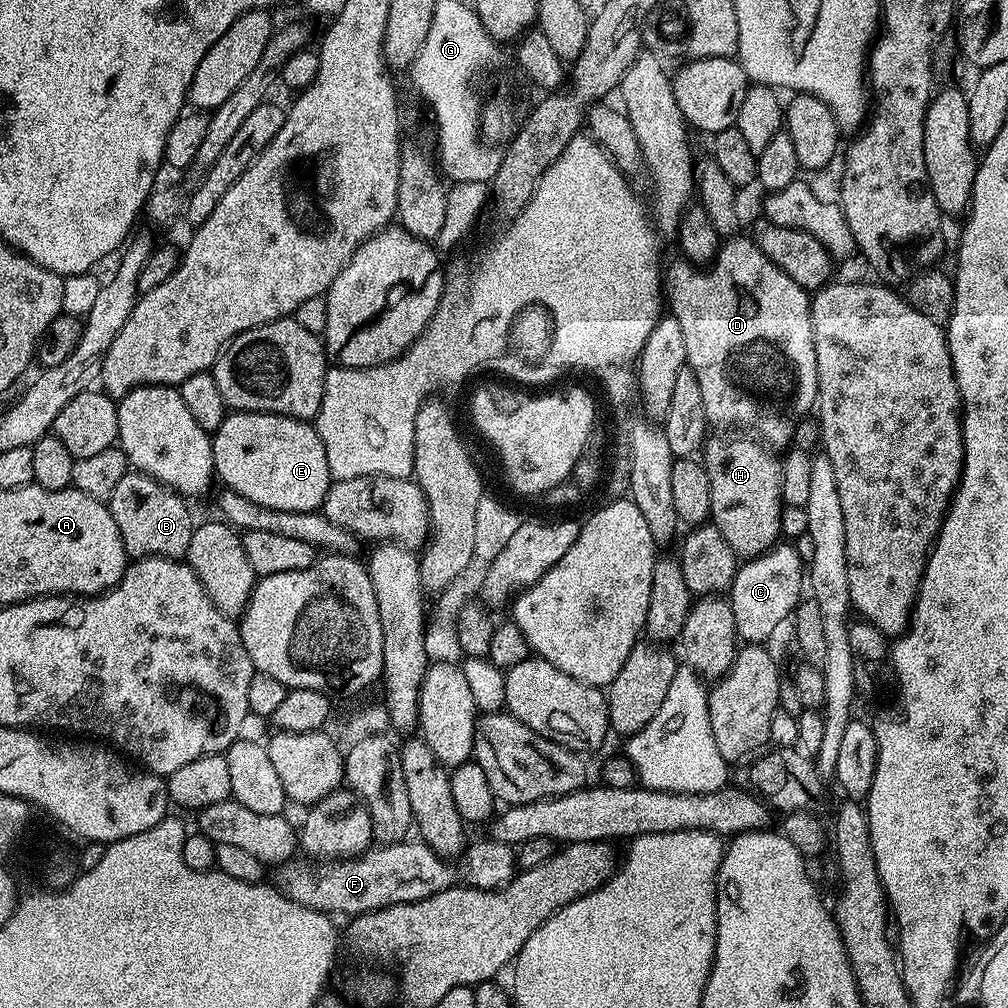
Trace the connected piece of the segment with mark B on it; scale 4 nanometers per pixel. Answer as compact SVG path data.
M130 470L119 480L106 503L130 558L164 556L167 560L184 560L187 557L194 519L188 509L189 501L180 493L164 487L144 472Z

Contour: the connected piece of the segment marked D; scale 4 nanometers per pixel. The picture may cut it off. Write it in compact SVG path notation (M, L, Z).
M740 234L735 238L728 238L720 245L720 251L716 253L716 259L707 265L703 270L693 266L683 258L677 258L672 265L666 268L666 304L671 315L678 318L678 323L682 326L682 334L686 341L687 367L694 370L694 375L698 378L698 386L702 386L702 410L706 410L706 418L709 425L716 424L749 424L753 428L755 435L759 437L765 445L776 450L784 450L792 444L792 436L796 433L796 425L809 415L808 411L816 408L816 391L818 390L818 366L816 365L816 355L814 354L814 330L812 329L812 301L810 293L790 274L778 270L762 250L747 235Z

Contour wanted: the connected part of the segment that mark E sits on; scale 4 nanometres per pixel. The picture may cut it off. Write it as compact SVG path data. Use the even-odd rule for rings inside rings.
M233 411L225 415L222 426L212 436L212 453L219 483L224 488L250 498L258 506L279 512L314 512L323 505L328 487L334 481L326 462L326 446L307 420L294 420L292 416L276 416L273 412Z

